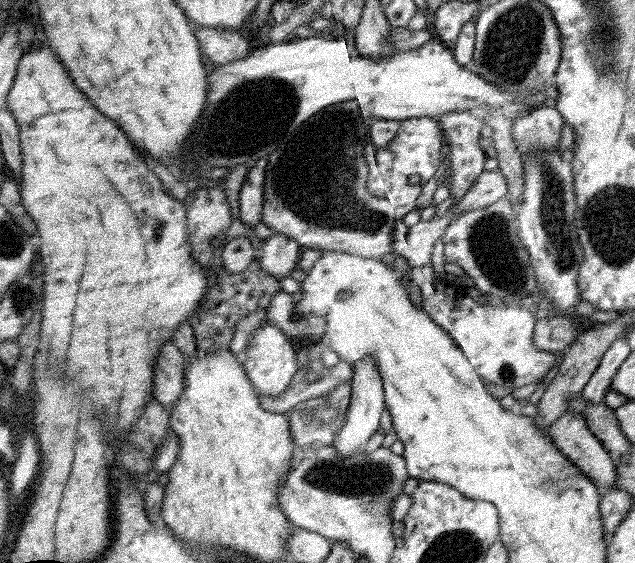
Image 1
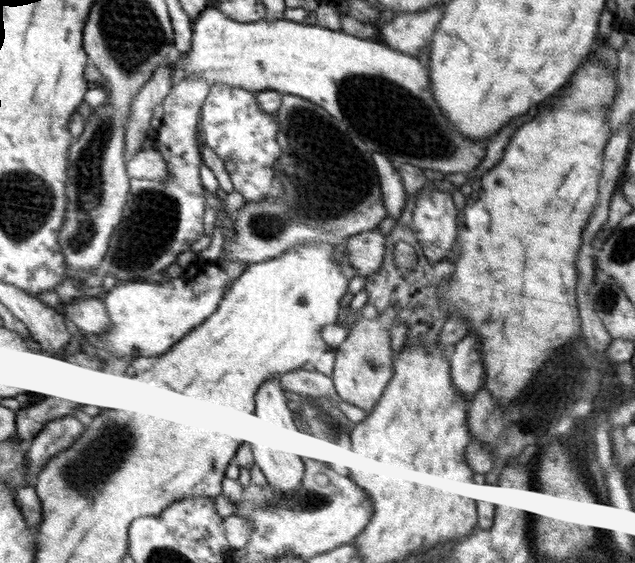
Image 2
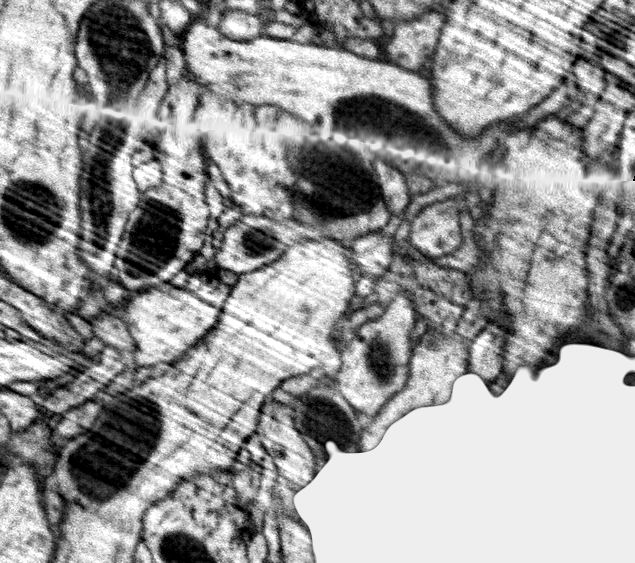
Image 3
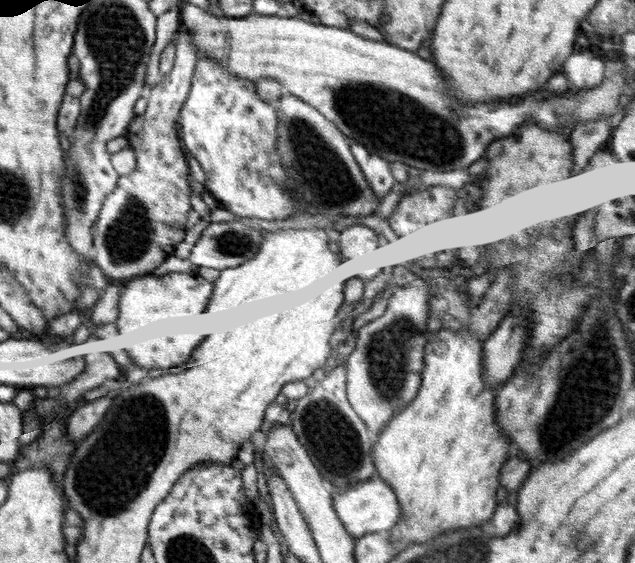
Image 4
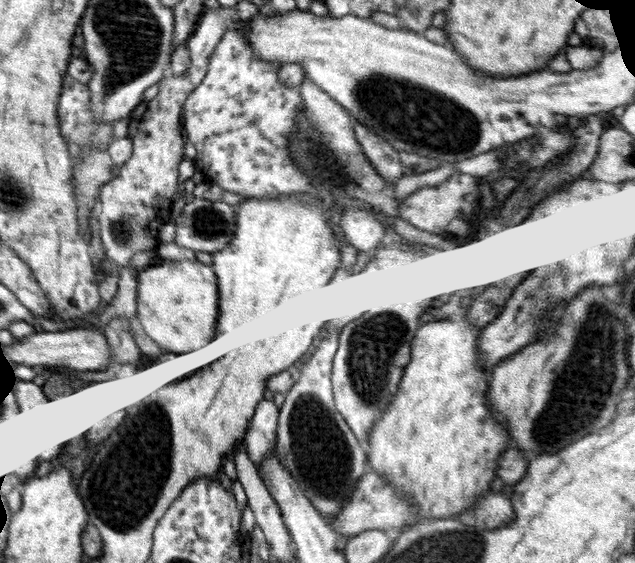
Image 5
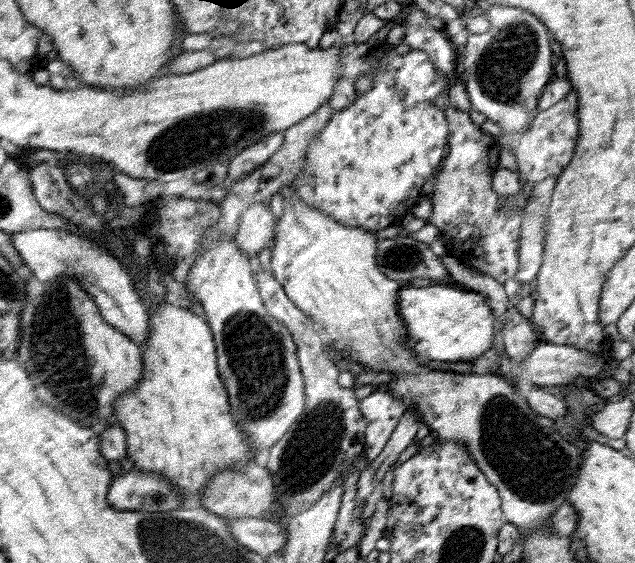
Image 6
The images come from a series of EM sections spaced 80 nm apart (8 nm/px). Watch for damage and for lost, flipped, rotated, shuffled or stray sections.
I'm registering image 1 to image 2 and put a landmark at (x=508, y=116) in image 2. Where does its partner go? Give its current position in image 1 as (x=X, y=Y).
(x=125, y=118)

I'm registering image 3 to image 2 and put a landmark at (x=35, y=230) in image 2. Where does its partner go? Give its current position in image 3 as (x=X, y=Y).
(x=46, y=241)

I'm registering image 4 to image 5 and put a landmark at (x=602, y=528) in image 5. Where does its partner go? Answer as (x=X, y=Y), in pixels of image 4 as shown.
(x=613, y=527)

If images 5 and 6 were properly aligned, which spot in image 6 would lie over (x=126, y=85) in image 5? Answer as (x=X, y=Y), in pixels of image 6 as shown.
(x=507, y=112)

